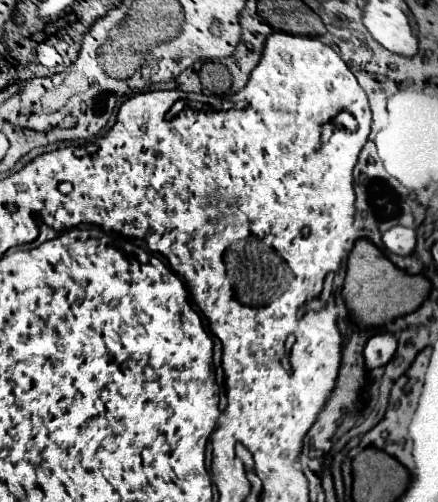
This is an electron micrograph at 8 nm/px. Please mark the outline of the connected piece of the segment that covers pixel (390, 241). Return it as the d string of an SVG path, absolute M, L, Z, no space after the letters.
M394 226L384 232L382 240L388 252L394 252L398 256L410 256L416 248L416 230L406 226Z

